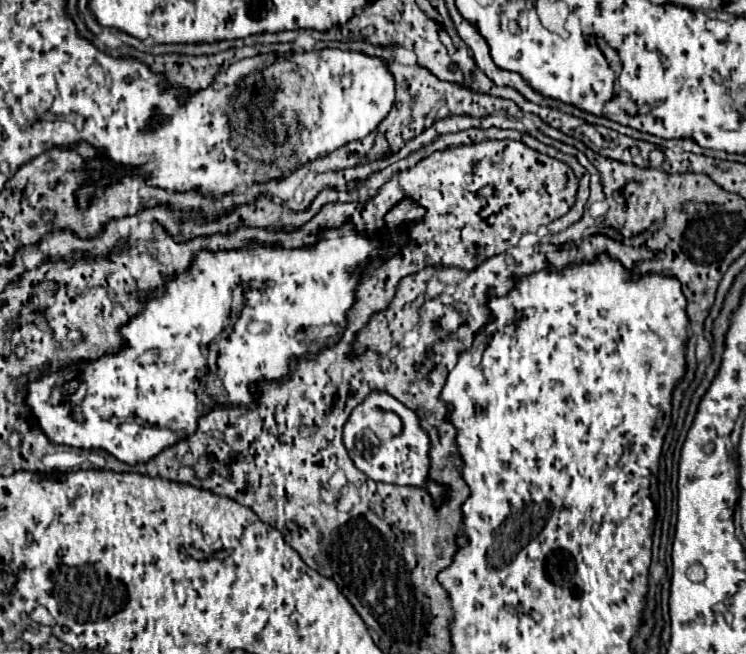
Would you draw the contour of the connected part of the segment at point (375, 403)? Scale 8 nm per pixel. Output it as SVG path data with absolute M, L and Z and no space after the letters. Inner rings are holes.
M371 392L363 404L357 404L343 426L343 446L353 464L375 482L391 482L425 488L435 504L441 504L443 486L427 480L429 472L429 436L423 432L419 418L387 392Z

